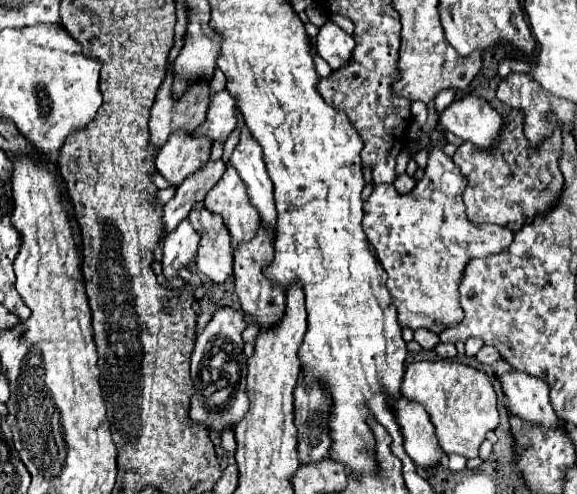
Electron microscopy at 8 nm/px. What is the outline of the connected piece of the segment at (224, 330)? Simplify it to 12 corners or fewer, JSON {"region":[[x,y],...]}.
{"region":[[220,308],[196,336],[190,420],[248,412],[246,316]]}

